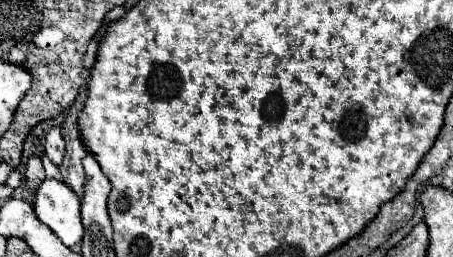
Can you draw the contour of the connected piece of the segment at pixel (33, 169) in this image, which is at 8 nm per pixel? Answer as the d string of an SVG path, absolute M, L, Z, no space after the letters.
M32 156L32 158L28 160L24 178L26 178L26 180L24 180L24 184L26 184L26 188L28 188L28 190L36 190L36 188L40 186L40 182L46 178L42 162L40 162L40 158Z

